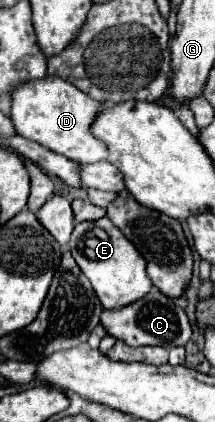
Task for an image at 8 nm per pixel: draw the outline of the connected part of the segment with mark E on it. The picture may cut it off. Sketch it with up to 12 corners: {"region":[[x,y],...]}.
{"region":[[107,216],[71,234],[77,266],[103,308],[153,284],[145,258]]}

